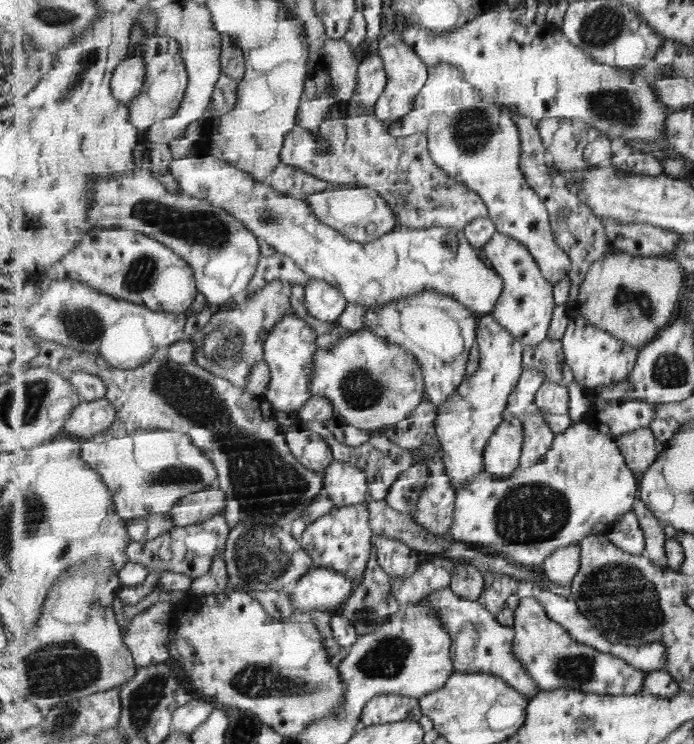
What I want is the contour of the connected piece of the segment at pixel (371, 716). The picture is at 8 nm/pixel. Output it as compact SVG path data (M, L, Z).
M381 695L371 699L364 708L363 726L418 721L423 716L420 699L405 695Z

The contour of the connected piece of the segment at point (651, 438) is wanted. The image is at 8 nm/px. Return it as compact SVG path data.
M650 426L619 435L615 439L626 463L634 472L648 471L659 456L659 441Z

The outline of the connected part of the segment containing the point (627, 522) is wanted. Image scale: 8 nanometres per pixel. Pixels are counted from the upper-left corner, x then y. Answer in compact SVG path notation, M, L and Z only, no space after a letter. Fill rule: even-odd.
M621 515L610 534L613 544L617 544L619 548L625 552L633 553L641 556L645 554L646 538L644 529L641 524L634 520L633 516Z

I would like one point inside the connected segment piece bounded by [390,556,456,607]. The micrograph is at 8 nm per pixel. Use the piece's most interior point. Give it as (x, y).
(432, 576)

